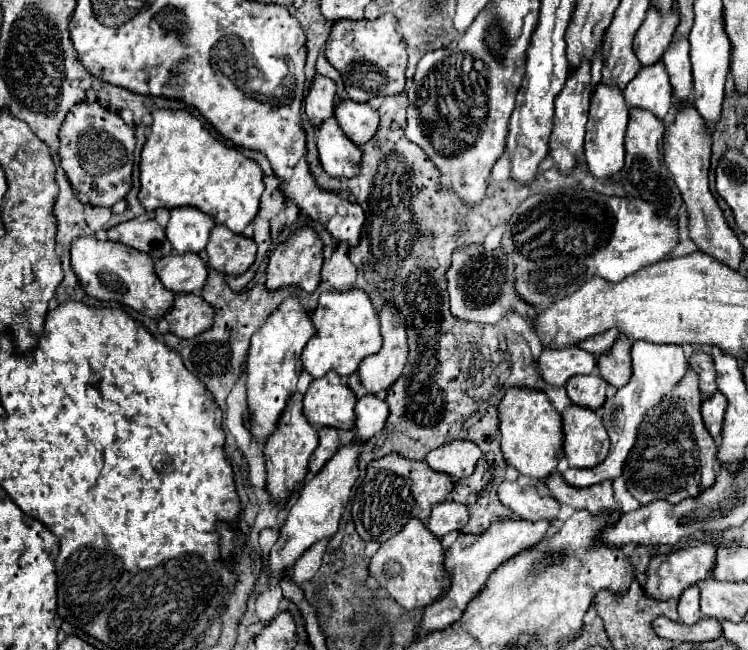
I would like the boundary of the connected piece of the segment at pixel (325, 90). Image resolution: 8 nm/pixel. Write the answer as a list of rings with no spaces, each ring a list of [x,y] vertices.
[[[316,74],[314,84],[306,96],[306,114],[314,128],[318,128],[324,120],[330,120],[334,116],[334,104],[336,100],[336,84],[330,78],[324,78]]]

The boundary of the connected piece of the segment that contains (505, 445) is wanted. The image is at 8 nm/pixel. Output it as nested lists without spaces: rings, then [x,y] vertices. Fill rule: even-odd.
[[[510,388],[500,404],[500,442],[504,460],[514,466],[522,476],[544,480],[556,472],[558,460],[564,456],[562,416],[548,402],[540,390]]]

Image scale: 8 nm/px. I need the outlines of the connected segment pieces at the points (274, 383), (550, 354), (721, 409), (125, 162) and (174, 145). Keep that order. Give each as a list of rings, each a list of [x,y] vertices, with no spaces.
[[[296,298],[284,300],[284,304],[268,316],[266,324],[252,336],[250,350],[248,350],[248,362],[246,362],[246,404],[248,404],[248,420],[246,426],[250,430],[252,440],[266,440],[276,428],[278,420],[290,400],[290,396],[296,392],[296,382],[302,372],[300,354],[306,346],[306,342],[314,336],[314,328],[310,322],[310,316],[306,310],[298,304]]]
[[[568,346],[560,350],[544,350],[540,354],[540,372],[546,384],[554,388],[566,386],[576,374],[592,374],[596,370],[596,356],[580,346]]]
[[[716,392],[716,396],[706,398],[702,402],[702,418],[704,418],[704,424],[706,424],[708,432],[712,434],[712,438],[722,436],[726,408],[728,408],[728,400],[720,392]]]
[[[78,104],[68,112],[60,130],[60,158],[62,168],[72,184],[72,188],[92,206],[112,208],[118,200],[122,200],[132,188],[132,164],[134,164],[134,134],[126,126],[126,122],[110,110],[104,110],[100,104]]]
[[[154,110],[150,136],[140,160],[140,202],[146,210],[192,206],[214,218],[216,224],[242,234],[254,220],[264,192],[258,162],[232,146],[218,142],[198,118],[186,110]]]

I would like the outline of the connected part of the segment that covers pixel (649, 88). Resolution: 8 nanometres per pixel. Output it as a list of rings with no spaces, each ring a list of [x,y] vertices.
[[[664,64],[640,68],[640,72],[624,88],[624,100],[628,108],[642,108],[652,112],[656,118],[664,118],[672,106],[672,88]]]

